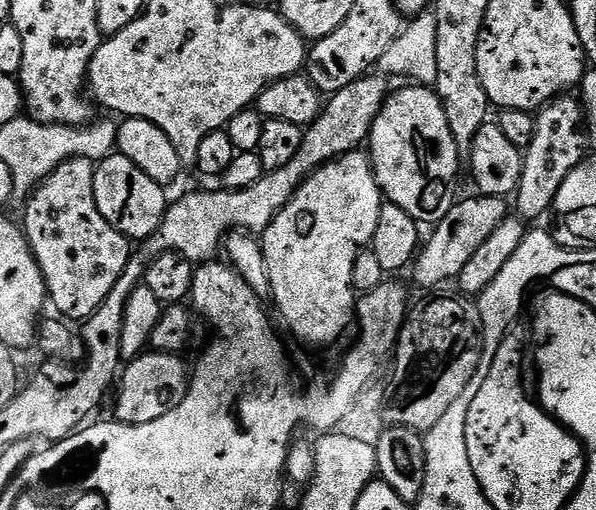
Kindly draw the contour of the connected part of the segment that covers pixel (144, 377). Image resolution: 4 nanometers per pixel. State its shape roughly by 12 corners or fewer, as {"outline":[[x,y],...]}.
{"outline":[[147,351],[121,370],[124,425],[156,423],[186,397],[188,365]]}

